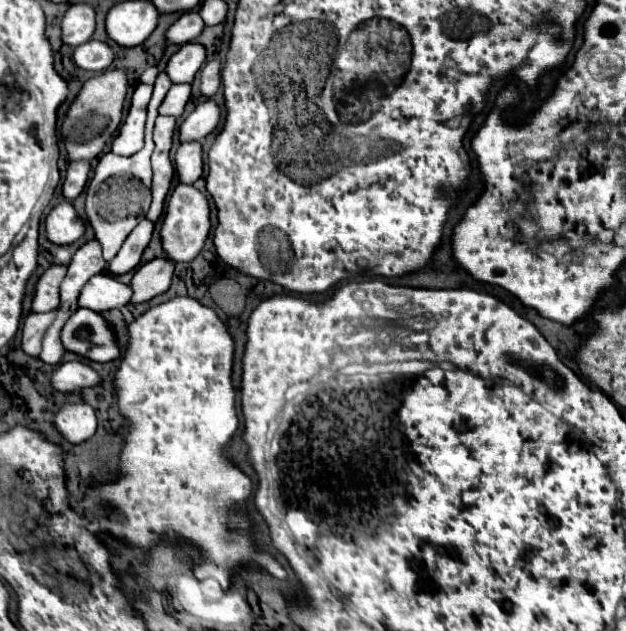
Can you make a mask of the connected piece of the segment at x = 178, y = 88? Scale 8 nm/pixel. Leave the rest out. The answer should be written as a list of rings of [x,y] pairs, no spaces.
[[[173,84],[159,108],[159,114],[181,116],[189,98],[191,98],[191,84]]]

